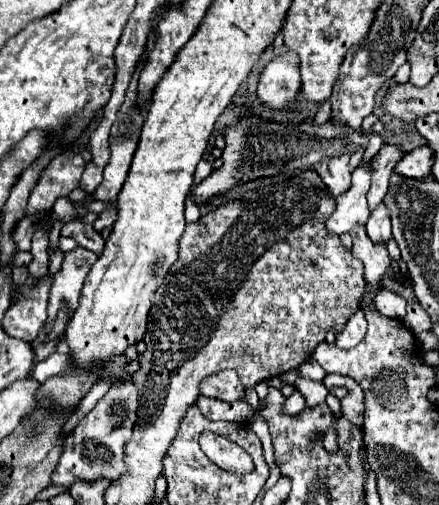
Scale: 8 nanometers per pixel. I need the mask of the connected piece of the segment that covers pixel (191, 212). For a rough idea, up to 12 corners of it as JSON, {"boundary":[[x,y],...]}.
{"boundary":[[193,190],[185,201],[185,218],[195,222],[201,218],[199,206],[193,201]]}

